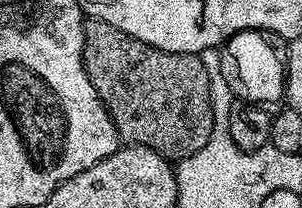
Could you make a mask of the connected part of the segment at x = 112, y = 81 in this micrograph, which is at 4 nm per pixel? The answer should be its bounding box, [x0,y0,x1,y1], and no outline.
[83,18,215,161]

